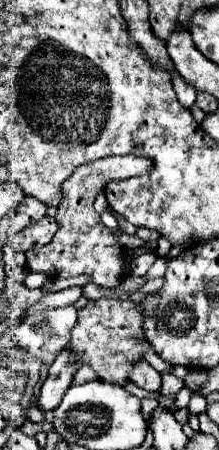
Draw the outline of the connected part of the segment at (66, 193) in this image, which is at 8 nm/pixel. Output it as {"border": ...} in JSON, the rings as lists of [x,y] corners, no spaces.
{"border":[[[123,155],[123,157],[107,157],[107,159],[97,159],[89,165],[83,165],[61,185],[63,199],[57,207],[57,233],[53,239],[37,249],[27,251],[27,265],[31,271],[45,273],[47,277],[73,277],[73,275],[91,275],[93,283],[105,289],[115,289],[123,275],[123,263],[121,263],[121,245],[113,237],[113,233],[101,223],[99,213],[93,209],[95,195],[103,191],[103,187],[111,179],[125,179],[133,175],[145,175],[151,169],[151,161],[143,157],[133,157],[133,155]]]}

